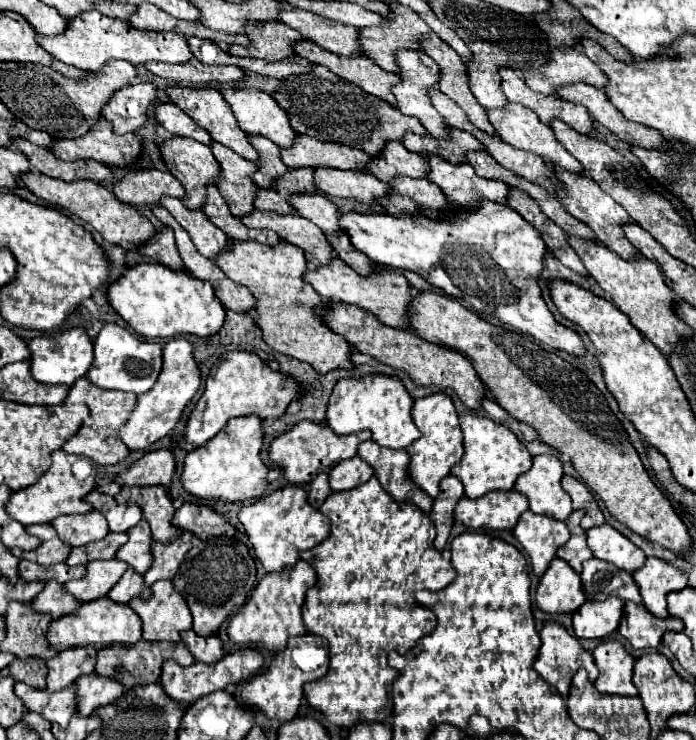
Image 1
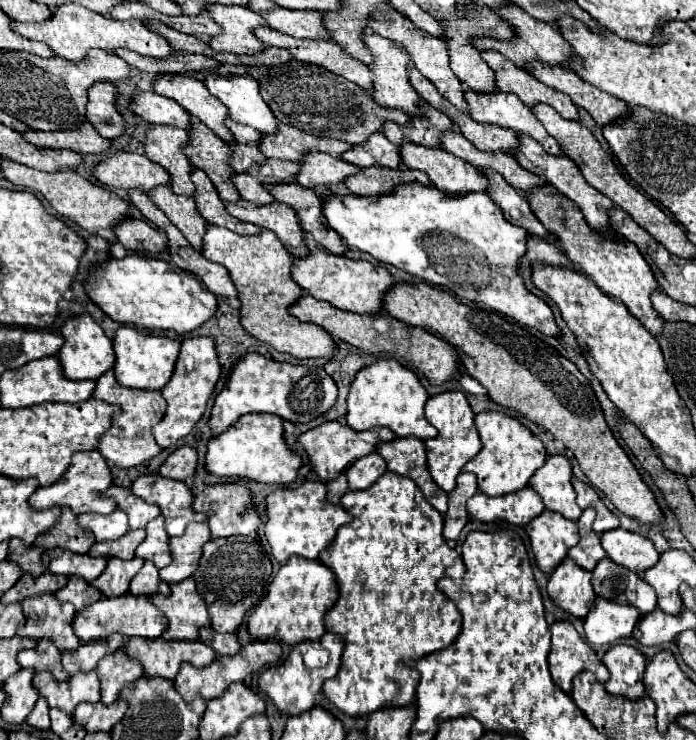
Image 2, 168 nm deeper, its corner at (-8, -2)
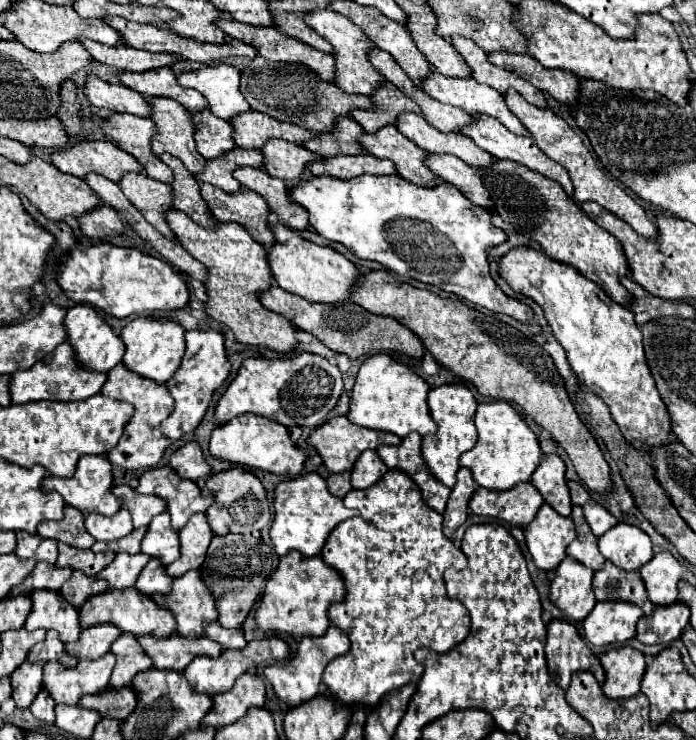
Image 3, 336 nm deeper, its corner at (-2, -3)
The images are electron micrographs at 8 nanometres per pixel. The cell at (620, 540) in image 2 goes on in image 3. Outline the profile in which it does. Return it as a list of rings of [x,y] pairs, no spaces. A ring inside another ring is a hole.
[[[617,523],[599,537],[599,551],[623,571],[637,571],[653,557],[653,545],[645,531],[629,523]]]

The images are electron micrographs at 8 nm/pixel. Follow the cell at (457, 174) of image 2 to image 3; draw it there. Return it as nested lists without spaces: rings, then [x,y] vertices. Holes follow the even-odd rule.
[[[385,125],[375,135],[365,133],[365,137],[361,137],[361,145],[365,145],[367,153],[393,161],[399,175],[415,185],[435,187],[437,183],[441,183],[441,179],[437,179],[435,173],[425,165],[427,151],[405,139],[395,125]]]

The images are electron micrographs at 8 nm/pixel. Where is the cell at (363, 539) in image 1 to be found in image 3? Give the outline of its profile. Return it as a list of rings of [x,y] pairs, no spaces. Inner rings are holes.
[[[391,469],[375,485],[361,491],[351,489],[343,501],[347,507],[357,509],[357,517],[339,523],[333,529],[321,551],[321,557],[329,567],[339,571],[345,581],[347,595],[341,603],[333,603],[329,607],[329,621],[347,631],[351,649],[327,665],[323,683],[343,705],[351,707],[357,703],[365,707],[377,707],[387,693],[419,679],[421,665],[413,657],[417,649],[427,647],[431,651],[445,653],[467,637],[469,613],[459,601],[447,597],[443,581],[445,569],[463,569],[467,559],[443,535],[443,517],[425,505],[417,485],[403,471]]]

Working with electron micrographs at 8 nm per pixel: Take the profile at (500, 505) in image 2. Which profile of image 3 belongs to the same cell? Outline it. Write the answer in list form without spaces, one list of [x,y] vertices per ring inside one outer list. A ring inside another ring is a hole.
[[[523,483],[501,493],[479,487],[469,501],[469,509],[475,515],[497,517],[517,527],[529,525],[541,505],[543,497],[531,483]]]

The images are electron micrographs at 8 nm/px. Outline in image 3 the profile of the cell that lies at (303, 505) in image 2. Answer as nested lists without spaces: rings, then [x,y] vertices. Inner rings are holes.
[[[305,473],[295,479],[281,481],[275,487],[273,507],[275,507],[275,517],[273,517],[269,537],[271,537],[273,547],[279,557],[283,557],[285,553],[289,553],[293,549],[303,553],[305,557],[319,555],[329,533],[333,531],[333,527],[355,515],[355,511],[347,509],[341,499],[337,499],[329,493],[325,479],[317,473]]]

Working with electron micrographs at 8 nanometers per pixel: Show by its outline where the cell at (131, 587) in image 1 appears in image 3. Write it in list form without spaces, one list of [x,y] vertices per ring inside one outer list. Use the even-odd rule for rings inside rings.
[[[151,559],[143,567],[143,571],[139,573],[135,587],[141,593],[147,593],[147,595],[153,595],[153,593],[169,593],[171,581],[173,579],[165,573],[165,567],[157,559]]]

